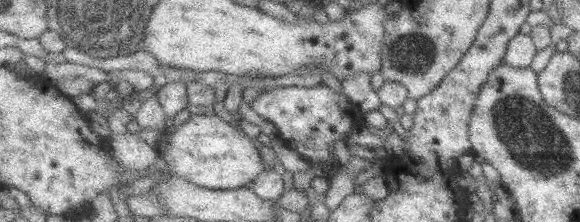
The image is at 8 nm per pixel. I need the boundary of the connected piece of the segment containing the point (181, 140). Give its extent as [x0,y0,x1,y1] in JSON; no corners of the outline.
[160,114,266,190]

